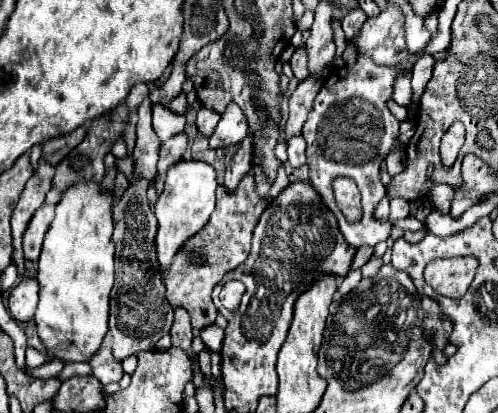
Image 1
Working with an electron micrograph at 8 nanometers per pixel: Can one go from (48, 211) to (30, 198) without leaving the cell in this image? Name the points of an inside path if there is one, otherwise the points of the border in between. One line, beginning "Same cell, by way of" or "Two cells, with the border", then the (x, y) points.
Two cells, with the border (27, 262), (22, 248), (23, 235), (35, 211), (44, 205)

